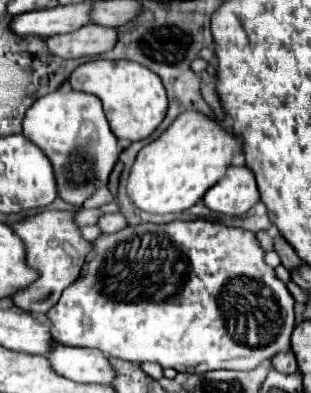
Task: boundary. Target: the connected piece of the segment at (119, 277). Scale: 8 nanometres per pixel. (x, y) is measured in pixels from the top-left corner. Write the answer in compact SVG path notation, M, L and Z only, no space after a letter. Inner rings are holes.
M206 219L194 221L172 221L166 225L154 223L140 223L134 227L124 227L112 235L100 235L92 241L92 251L86 259L84 273L62 293L60 301L48 311L48 319L52 323L50 333L52 339L62 345L72 347L94 347L100 349L106 357L124 359L130 363L144 363L152 361L162 367L174 367L176 371L186 373L208 373L214 369L254 369L264 359L272 359L274 353L282 349L290 349L290 335L294 329L294 299L288 293L286 285L274 275L274 269L264 263L264 251L258 245L254 233L246 229L226 227L222 223L212 223Z

